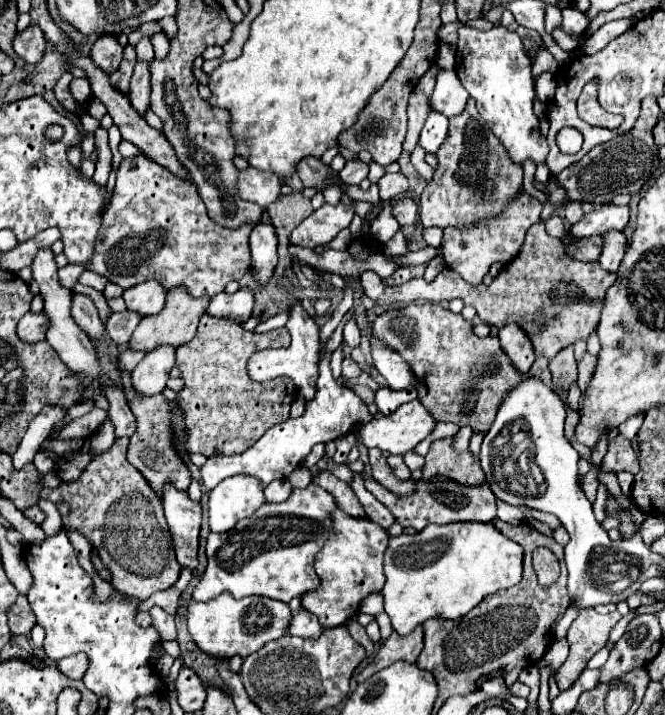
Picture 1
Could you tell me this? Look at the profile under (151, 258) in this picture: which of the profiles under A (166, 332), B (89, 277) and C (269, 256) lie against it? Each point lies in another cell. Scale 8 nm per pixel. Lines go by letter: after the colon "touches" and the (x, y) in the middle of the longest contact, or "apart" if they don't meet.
A: touches (189, 291)
B: touches (99, 274)
C: touches (249, 246)

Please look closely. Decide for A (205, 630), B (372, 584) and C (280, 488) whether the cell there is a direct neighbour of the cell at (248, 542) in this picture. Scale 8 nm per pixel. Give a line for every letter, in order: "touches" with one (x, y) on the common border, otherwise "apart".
A: touches (241, 598)
B: touches (319, 551)
C: touches (281, 501)

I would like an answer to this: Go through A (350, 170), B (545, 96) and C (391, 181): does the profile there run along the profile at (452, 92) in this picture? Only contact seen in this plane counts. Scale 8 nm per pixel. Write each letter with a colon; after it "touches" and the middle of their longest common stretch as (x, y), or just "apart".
A: apart
B: apart
C: apart

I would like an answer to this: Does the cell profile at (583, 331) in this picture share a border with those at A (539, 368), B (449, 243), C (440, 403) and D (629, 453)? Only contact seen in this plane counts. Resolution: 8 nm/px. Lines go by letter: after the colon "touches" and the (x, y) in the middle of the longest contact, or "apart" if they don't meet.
A: touches (544, 355)
B: touches (523, 242)
C: touches (423, 301)
D: apart

